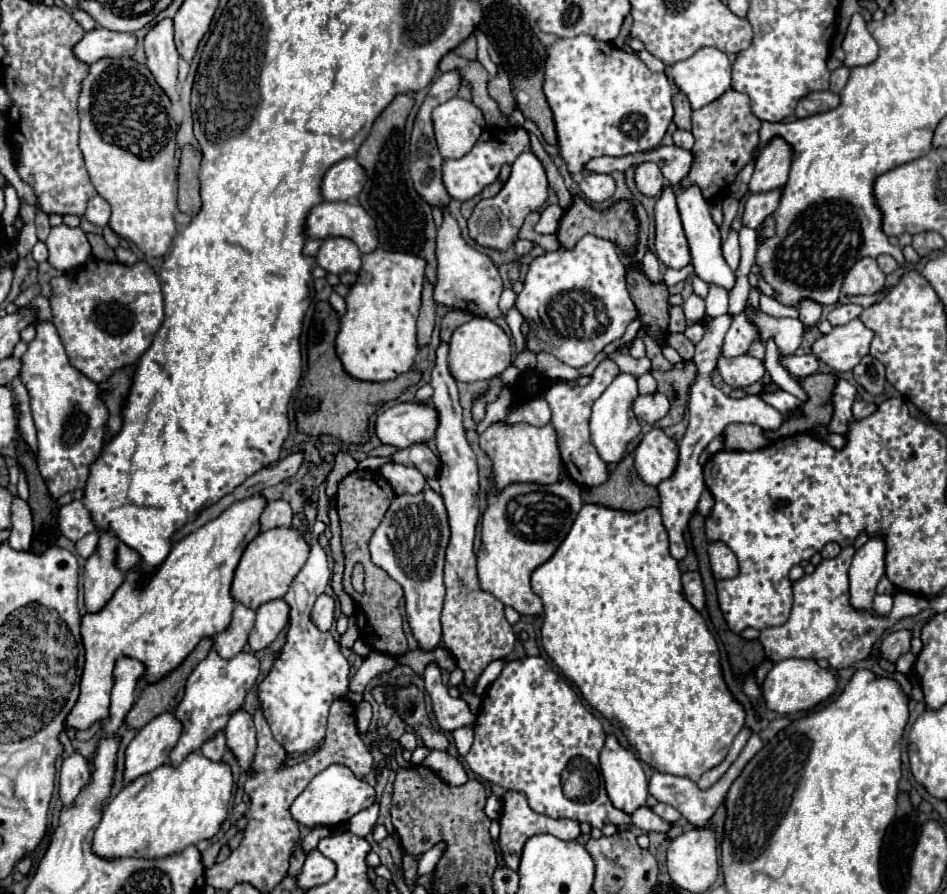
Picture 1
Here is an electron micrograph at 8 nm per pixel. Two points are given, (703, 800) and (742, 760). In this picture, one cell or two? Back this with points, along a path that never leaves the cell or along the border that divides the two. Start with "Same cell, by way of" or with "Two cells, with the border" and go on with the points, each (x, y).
Same cell, by way of (724, 783)

